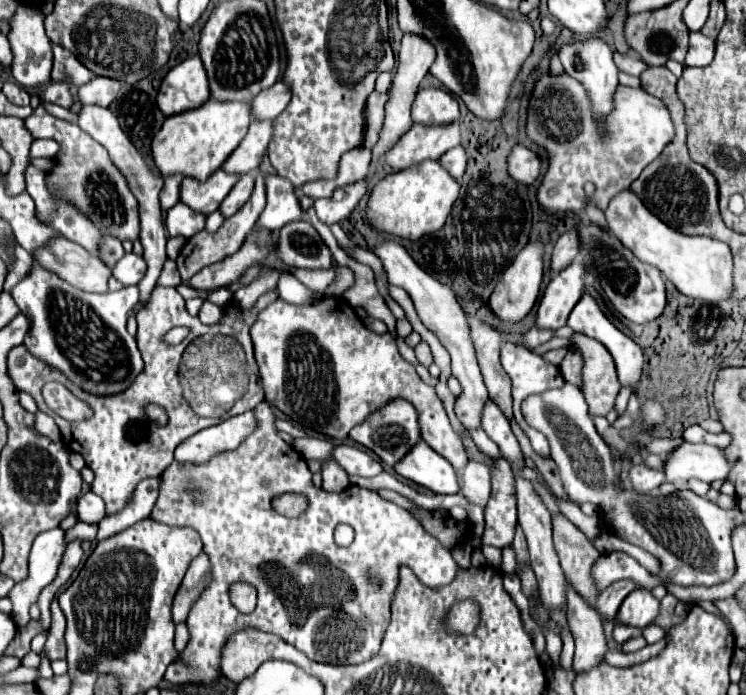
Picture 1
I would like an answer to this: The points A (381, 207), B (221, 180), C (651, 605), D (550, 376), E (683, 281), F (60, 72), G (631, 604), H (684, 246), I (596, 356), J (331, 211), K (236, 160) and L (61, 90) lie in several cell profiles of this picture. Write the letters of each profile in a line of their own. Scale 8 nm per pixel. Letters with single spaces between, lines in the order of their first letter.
A
B
C G
D
E H
F
I
J
K
L

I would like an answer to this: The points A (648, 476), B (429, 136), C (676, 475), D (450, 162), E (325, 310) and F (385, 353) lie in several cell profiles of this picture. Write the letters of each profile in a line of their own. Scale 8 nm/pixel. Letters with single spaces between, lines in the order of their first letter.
A
B
C
D
E F

